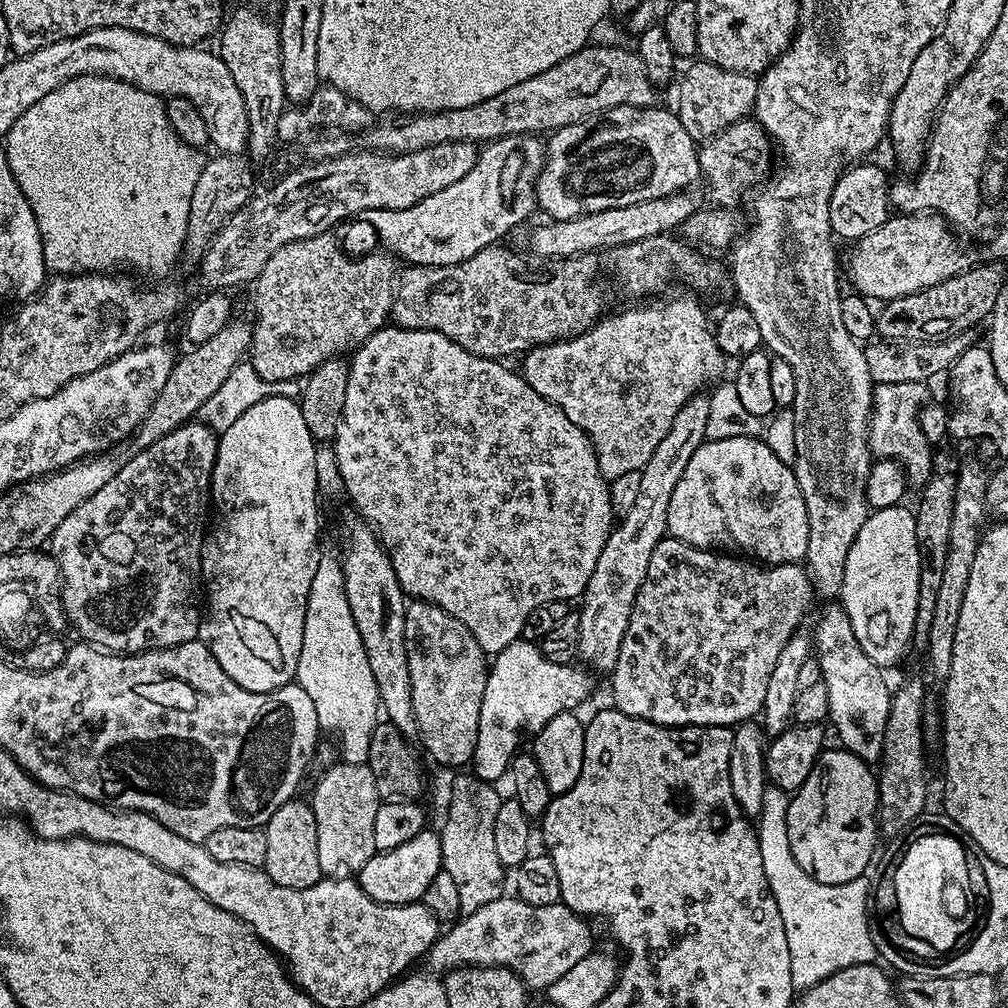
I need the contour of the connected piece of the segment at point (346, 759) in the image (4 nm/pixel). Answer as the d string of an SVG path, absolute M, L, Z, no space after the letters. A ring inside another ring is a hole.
M328 554L321 555L318 570L314 570L314 582L310 582L295 683L310 694L321 729L336 735L340 743L339 759L346 764L367 764L370 734L382 712L378 686L374 682L374 674L370 674L362 634L358 634L358 626L351 613L341 561Z

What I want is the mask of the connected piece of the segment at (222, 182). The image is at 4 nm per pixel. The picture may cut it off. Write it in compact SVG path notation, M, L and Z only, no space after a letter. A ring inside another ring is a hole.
M216 154L213 157L213 160L209 159L205 163L202 174L198 178L198 186L194 186L194 198L190 198L190 218L186 226L183 255L196 261L203 257L215 241L212 239L215 238L216 231L236 211L237 215L249 203L253 195L252 173L254 173L254 168L243 155Z

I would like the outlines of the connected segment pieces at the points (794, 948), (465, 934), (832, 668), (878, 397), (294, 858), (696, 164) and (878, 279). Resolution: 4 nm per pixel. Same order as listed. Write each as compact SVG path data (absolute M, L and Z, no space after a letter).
M769 784L766 794L762 794L756 837L762 845L762 870L766 870L768 888L774 894L774 902L778 902L786 942L790 946L792 986L803 990L812 988L838 970L846 970L855 964L873 963L877 955L868 925L869 877L863 875L841 884L823 884L810 878L810 874L794 862L794 854L790 854L790 838L786 838L789 799L789 793Z
M519 898L511 899L492 901L477 913L457 919L449 932L447 929L437 936L428 947L427 967L436 974L447 974L465 966L508 968L517 972L529 989L545 990L594 950L592 928L588 925L591 923L563 902L530 906Z
M832 602L828 609L820 616L814 631L814 648L820 662L822 682L830 690L830 710L828 711L831 723L836 723L836 732L840 735L839 743L847 751L852 752L872 766L881 759L883 754L883 734L886 731L887 715L890 712L892 692L890 685L884 681L885 673L870 658L866 658L866 650L858 646L858 638L854 638L854 626L850 626L850 618L844 613L839 603Z
M894 382L875 385L872 394L872 417L868 419L868 449L873 457L897 460L904 467L908 483L922 486L932 473L933 445L920 429L920 410L929 403L929 385L924 382Z
M293 798L282 806L278 806L278 810L274 810L274 814L268 819L264 833L266 834L266 862L263 869L268 873L270 879L278 882L278 886L309 888L322 879L318 864L318 826L311 803L304 801L303 804L300 798Z
M614 106L610 110L591 116L589 120L580 120L577 124L562 126L551 133L546 140L546 155L544 158L544 169L536 182L536 202L539 211L549 212L552 220L569 220L575 216L585 216L598 210L610 210L614 206L634 206L636 202L646 202L648 199L662 198L672 195L684 189L691 189L701 179L700 158L698 155L698 144L686 134L686 126L682 126L679 115L675 111L667 112L661 106L651 108L639 108L638 106Z
M896 214L885 224L851 245L848 280L855 291L869 301L887 302L906 294L938 286L946 278L965 272L977 263L972 252L952 248L953 229L939 214Z

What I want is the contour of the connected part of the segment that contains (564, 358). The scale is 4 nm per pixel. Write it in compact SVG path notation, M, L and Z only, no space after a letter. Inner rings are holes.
M687 295L672 296L669 300L660 300L664 298L649 299L647 302L641 303L644 304L641 308L628 308L625 312L614 313L613 316L605 315L597 320L593 328L586 330L580 336L571 336L568 340L555 340L553 344L532 346L529 347L527 352L523 353L524 368L522 367L522 375L525 382L534 390L538 390L538 394L542 394L542 398L546 398L551 404L558 406L562 410L562 414L566 414L566 418L570 418L570 422L574 422L574 426L578 426L590 438L590 442L596 451L600 473L609 482L615 482L619 476L631 477L632 472L644 468L646 462L650 462L650 454L654 454L654 450L658 450L658 442L662 442L662 438L666 438L670 425L678 415L678 410L682 410L682 406L686 406L688 399L697 395L698 390L704 390L704 387L707 389L709 386L715 385L723 377L720 375L724 372L726 357L723 350L716 345L710 320L708 324L708 316L704 313L703 306L696 301L699 299L695 295Z

